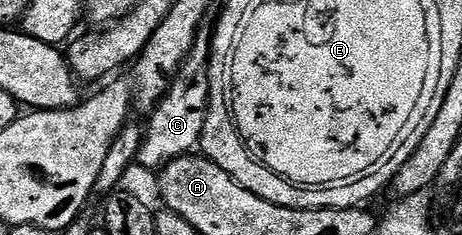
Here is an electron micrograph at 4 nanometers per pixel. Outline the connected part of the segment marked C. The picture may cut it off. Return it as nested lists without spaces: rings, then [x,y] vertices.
[[[199,34],[188,57],[180,65],[176,77],[158,106],[149,112],[150,124],[145,124],[142,148],[137,166],[161,169],[181,155],[191,154],[201,144],[206,114],[210,108],[210,45],[209,34]]]

